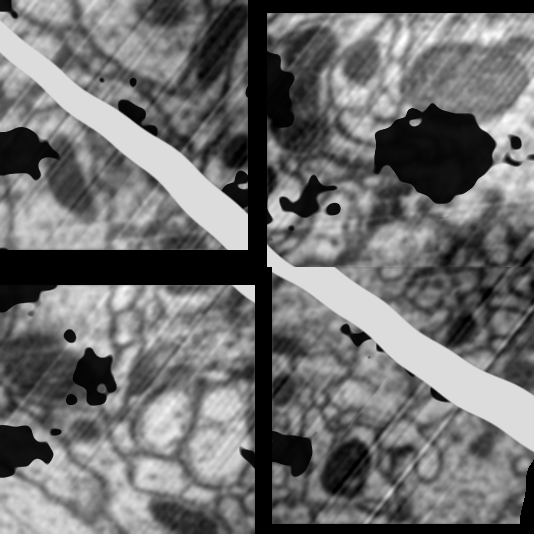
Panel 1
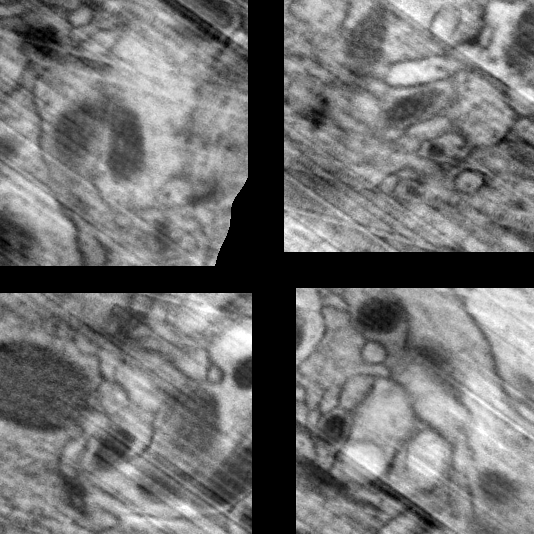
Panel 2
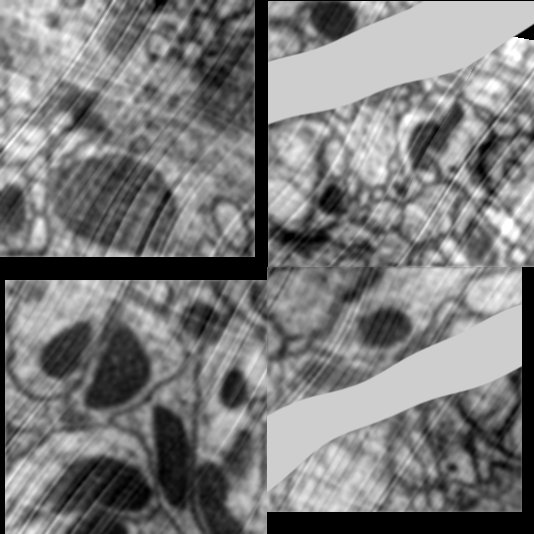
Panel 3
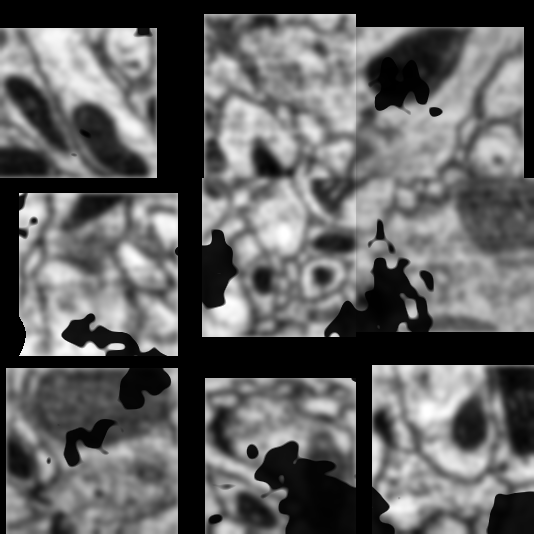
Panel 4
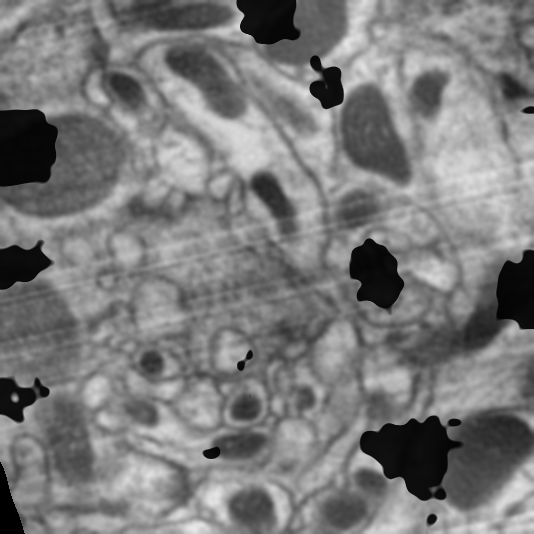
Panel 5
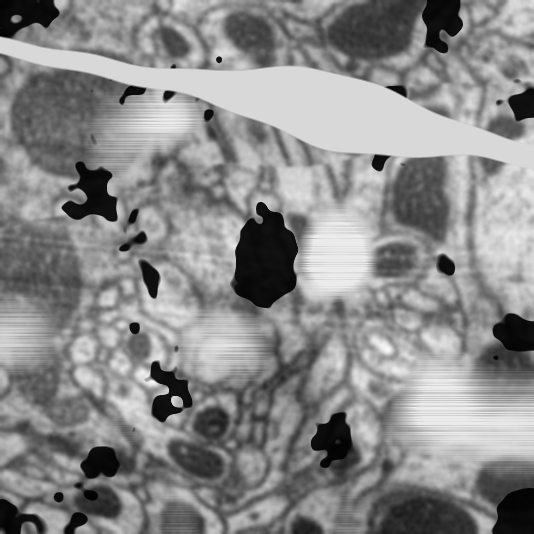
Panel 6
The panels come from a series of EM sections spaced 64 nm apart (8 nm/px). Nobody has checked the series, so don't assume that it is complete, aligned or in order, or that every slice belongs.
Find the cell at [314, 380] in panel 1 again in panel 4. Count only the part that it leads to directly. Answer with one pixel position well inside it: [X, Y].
[297, 310]

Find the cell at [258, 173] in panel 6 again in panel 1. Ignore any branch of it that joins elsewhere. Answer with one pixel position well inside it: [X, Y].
[360, 126]

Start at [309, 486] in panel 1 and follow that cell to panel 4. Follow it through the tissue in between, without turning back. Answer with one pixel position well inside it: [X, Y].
[337, 192]

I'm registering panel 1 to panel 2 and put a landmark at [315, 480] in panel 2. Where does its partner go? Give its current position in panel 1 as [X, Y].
[278, 339]

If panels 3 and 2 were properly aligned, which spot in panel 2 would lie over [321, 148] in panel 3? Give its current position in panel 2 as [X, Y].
[370, 397]

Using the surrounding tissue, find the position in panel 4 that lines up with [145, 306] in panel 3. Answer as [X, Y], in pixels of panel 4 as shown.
[168, 341]

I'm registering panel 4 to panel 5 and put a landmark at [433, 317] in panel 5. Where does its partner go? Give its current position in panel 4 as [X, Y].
[141, 219]

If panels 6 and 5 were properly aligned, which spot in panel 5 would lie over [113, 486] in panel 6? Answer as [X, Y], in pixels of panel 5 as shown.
[175, 524]

